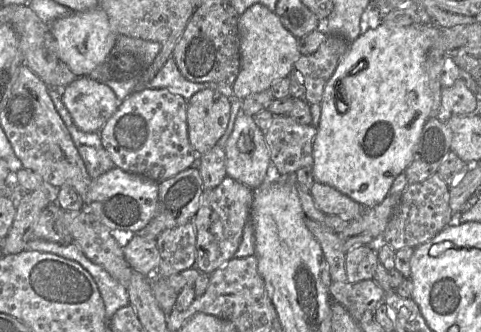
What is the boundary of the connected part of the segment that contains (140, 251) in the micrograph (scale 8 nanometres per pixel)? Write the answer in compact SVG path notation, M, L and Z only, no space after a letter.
M138 233L128 237L128 244L122 248L124 258L133 269L149 279L153 278L160 256L156 239L142 236Z

